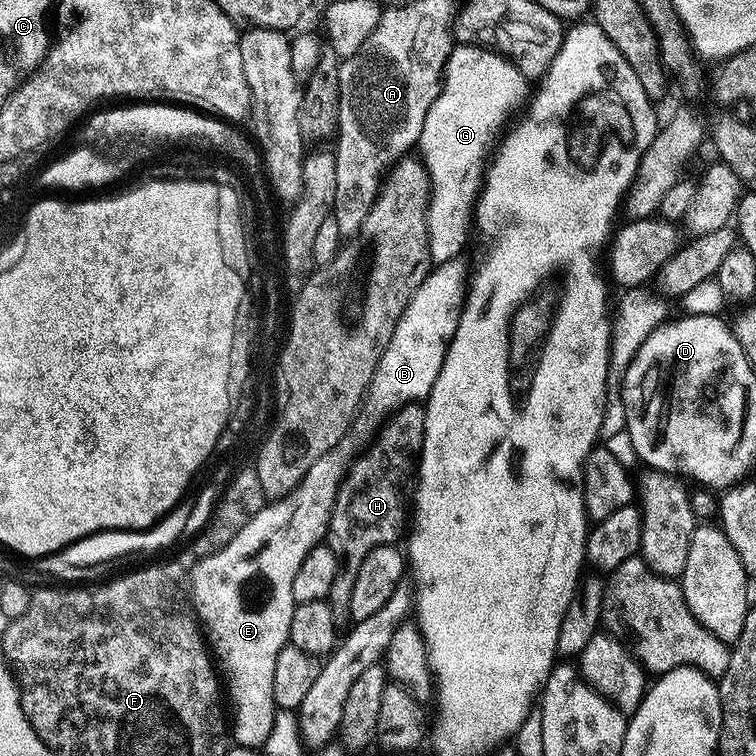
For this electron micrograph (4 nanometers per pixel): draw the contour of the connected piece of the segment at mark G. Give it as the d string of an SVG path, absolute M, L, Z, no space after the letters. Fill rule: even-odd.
M472 46L453 47L448 55L448 65L444 67L440 93L438 98L434 98L426 114L426 122L422 122L422 134L418 145L419 159L425 171L428 172L430 189L428 194L428 249L432 255L433 265L445 264L448 260L455 259L460 254L459 251L464 243L467 242L468 223L471 225L474 220L476 201L486 175L486 161L498 137L505 131L504 123L511 118L515 108L525 107L529 96L529 81L525 80L523 74L507 56L502 56L495 50L477 50Z

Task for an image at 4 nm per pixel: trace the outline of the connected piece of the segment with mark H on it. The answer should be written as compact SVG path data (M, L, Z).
M416 402L405 404L392 413L367 451L348 469L340 484L326 537L326 546L340 564L340 573L334 578L334 586L330 586L327 599L338 626L349 623L351 591L354 590L355 575L366 554L376 546L395 545L399 536L401 539L405 535L406 517L410 512L410 485L423 447L424 408Z

